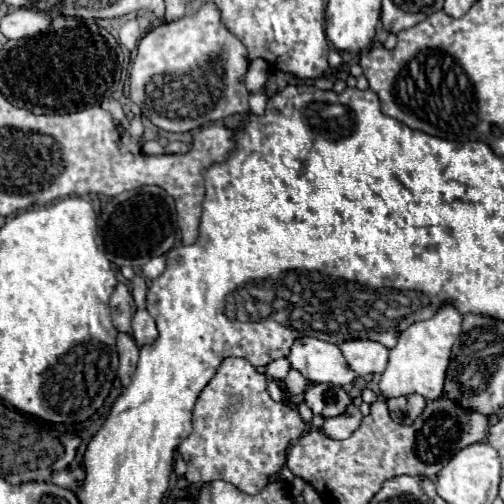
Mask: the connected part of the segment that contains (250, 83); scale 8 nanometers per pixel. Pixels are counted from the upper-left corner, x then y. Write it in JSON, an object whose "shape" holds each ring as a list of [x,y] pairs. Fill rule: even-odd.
{"shape":[[[252,60],[248,74],[246,74],[246,88],[250,94],[256,94],[262,90],[268,76],[268,64],[264,60]]]}

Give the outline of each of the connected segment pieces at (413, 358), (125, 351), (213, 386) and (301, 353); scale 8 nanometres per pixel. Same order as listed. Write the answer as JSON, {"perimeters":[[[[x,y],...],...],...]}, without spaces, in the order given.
{"perimeters":[[[[446,304],[440,308],[434,318],[424,322],[410,324],[398,338],[398,344],[390,350],[388,366],[380,376],[378,388],[384,398],[400,398],[410,394],[422,394],[426,400],[436,400],[442,396],[444,376],[450,362],[450,350],[460,336],[462,314]]],[[[118,332],[116,348],[118,348],[118,356],[120,356],[118,376],[120,376],[120,380],[122,380],[122,386],[128,386],[128,380],[132,378],[132,372],[134,372],[134,368],[136,368],[140,350],[138,350],[136,342],[132,340],[132,336],[126,334],[126,332]]],[[[226,358],[214,378],[206,384],[206,388],[200,392],[198,402],[194,406],[192,416],[194,432],[184,438],[178,446],[178,452],[184,456],[188,470],[186,480],[190,484],[206,484],[212,480],[224,480],[234,484],[238,490],[246,494],[256,494],[268,480],[280,472],[280,468],[286,464],[286,450],[292,440],[298,440],[306,424],[300,420],[298,412],[292,410],[286,402],[274,402],[266,390],[266,376],[256,372],[256,368],[246,358]]],[[[300,338],[294,342],[290,356],[292,368],[300,370],[310,382],[326,382],[326,384],[350,384],[356,378],[356,372],[346,364],[340,348],[330,342],[322,342],[316,338]]]]}

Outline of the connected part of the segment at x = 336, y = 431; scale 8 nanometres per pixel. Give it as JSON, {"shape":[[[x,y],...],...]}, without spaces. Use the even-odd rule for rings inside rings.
{"shape":[[[350,404],[344,414],[334,416],[334,418],[326,418],[322,430],[326,436],[330,436],[334,440],[344,440],[360,426],[360,420],[362,420],[362,414],[360,414],[358,406]]]}

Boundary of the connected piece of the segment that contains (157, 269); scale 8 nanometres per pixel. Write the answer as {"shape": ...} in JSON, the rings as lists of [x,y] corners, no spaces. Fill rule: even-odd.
{"shape":[[[156,256],[156,258],[152,258],[150,262],[146,262],[142,266],[142,276],[154,280],[164,272],[164,268],[166,268],[166,258],[164,256]]]}

